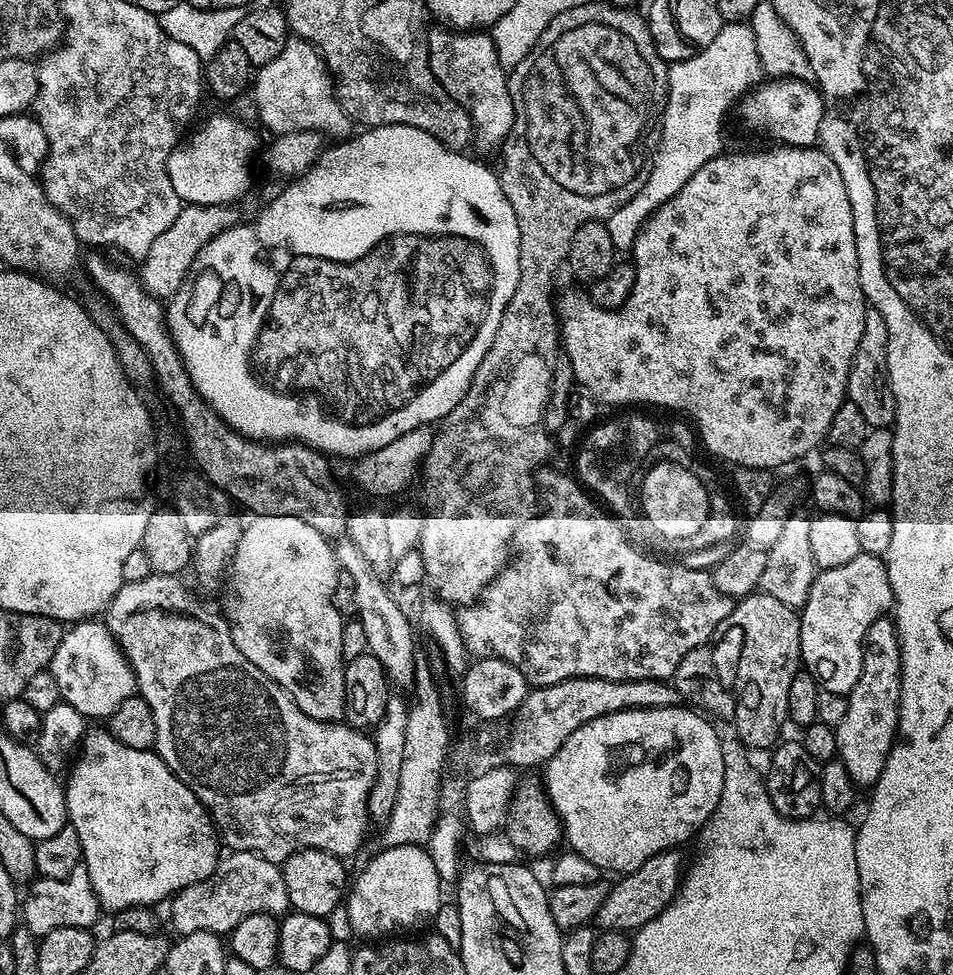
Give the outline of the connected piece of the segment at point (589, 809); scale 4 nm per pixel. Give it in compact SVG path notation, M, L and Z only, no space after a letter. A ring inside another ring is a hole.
M677 706L675 708L635 708L629 712L606 714L574 730L574 734L570 734L570 738L562 742L558 754L554 754L554 758L550 758L542 768L542 773L544 772L542 787L548 794L553 810L560 815L562 836L567 847L571 851L582 854L582 858L588 859L589 862L594 862L594 866L598 866L605 873L627 874L641 868L646 861L654 858L654 854L679 849L681 847L679 844L686 843L696 831L697 835L712 819L724 785L722 736L716 733L715 726L717 727L711 719L705 718L699 711L688 706Z

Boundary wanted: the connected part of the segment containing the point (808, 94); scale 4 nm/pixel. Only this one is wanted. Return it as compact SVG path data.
M765 79L747 92L738 104L740 120L746 127L768 132L776 139L773 141L794 148L807 148L819 141L825 111L824 97L819 89L804 80Z

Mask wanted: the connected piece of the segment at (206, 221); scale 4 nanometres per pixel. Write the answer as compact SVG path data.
M189 204L181 207L178 218L158 238L154 238L154 246L142 258L144 264L138 268L138 275L144 289L157 298L171 298L179 288L185 287L190 273L195 269L200 251L218 234L237 223L235 207L227 204Z

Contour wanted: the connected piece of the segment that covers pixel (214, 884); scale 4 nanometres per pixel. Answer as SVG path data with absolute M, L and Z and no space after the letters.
M235 850L229 851L217 864L216 869L202 882L194 882L171 897L171 904L172 924L177 928L177 933L180 936L194 934L195 932L228 934L238 926L238 922L242 922L242 918L250 918L250 914L265 912L267 916L280 918L290 908L281 865L270 862L265 856L259 856L257 852L238 852Z

